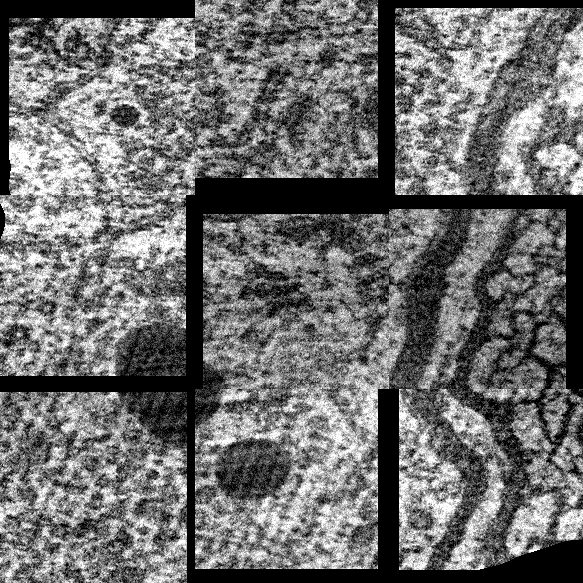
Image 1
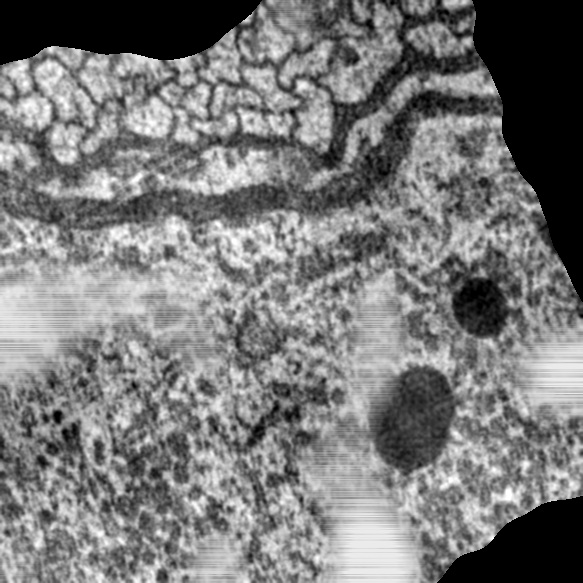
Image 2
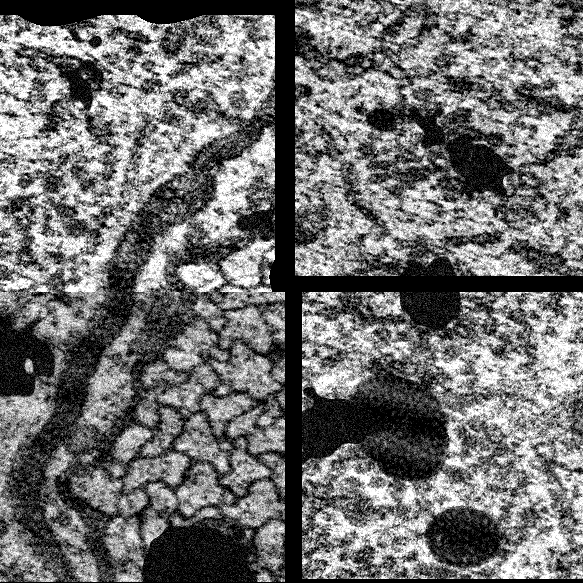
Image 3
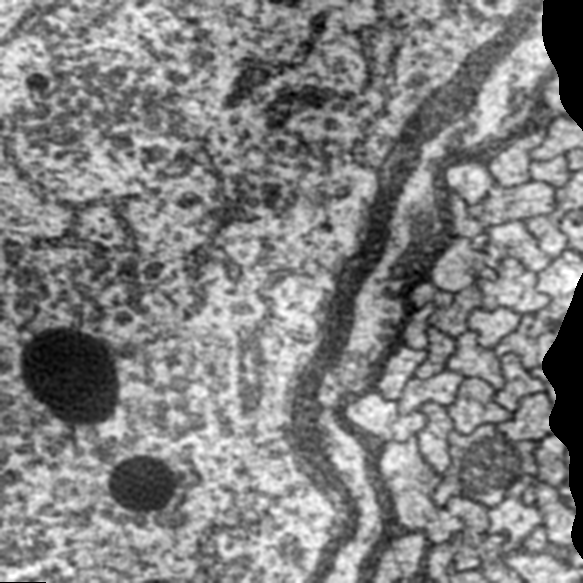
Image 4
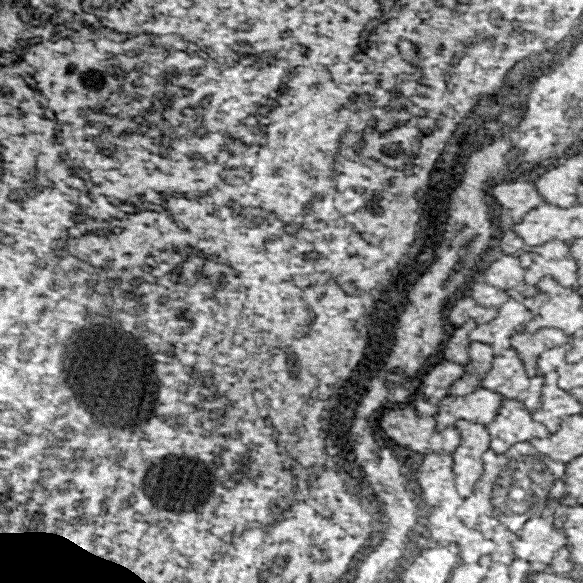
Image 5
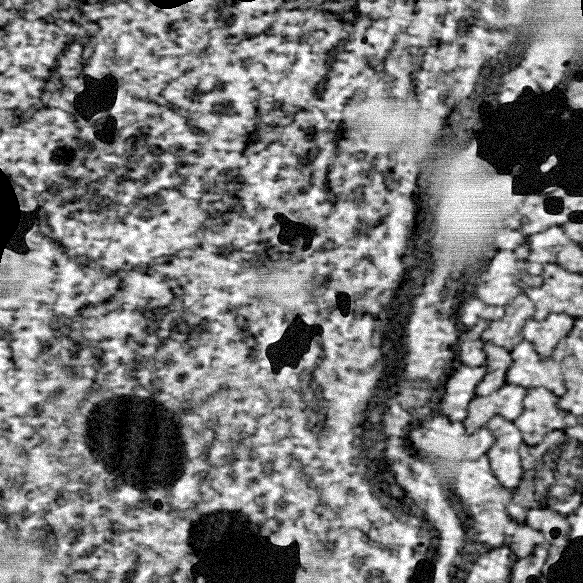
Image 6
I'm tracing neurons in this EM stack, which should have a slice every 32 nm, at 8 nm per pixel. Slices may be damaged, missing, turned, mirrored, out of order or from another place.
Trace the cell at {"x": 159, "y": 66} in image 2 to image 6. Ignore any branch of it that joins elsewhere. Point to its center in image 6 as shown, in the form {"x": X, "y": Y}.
{"x": 562, "y": 293}

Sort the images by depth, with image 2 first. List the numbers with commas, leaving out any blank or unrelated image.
2, 4, 6, 3, 5, 1

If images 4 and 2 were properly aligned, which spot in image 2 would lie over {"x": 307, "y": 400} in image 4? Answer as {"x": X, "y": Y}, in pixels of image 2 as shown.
{"x": 333, "y": 195}

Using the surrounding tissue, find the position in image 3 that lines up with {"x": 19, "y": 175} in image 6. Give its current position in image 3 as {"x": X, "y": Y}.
{"x": 336, "y": 129}

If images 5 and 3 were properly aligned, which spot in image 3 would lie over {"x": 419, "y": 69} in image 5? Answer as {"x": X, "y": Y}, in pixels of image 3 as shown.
{"x": 103, "y": 147}

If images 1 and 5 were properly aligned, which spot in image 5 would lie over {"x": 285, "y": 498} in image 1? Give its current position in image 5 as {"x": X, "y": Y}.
{"x": 206, "y": 517}

